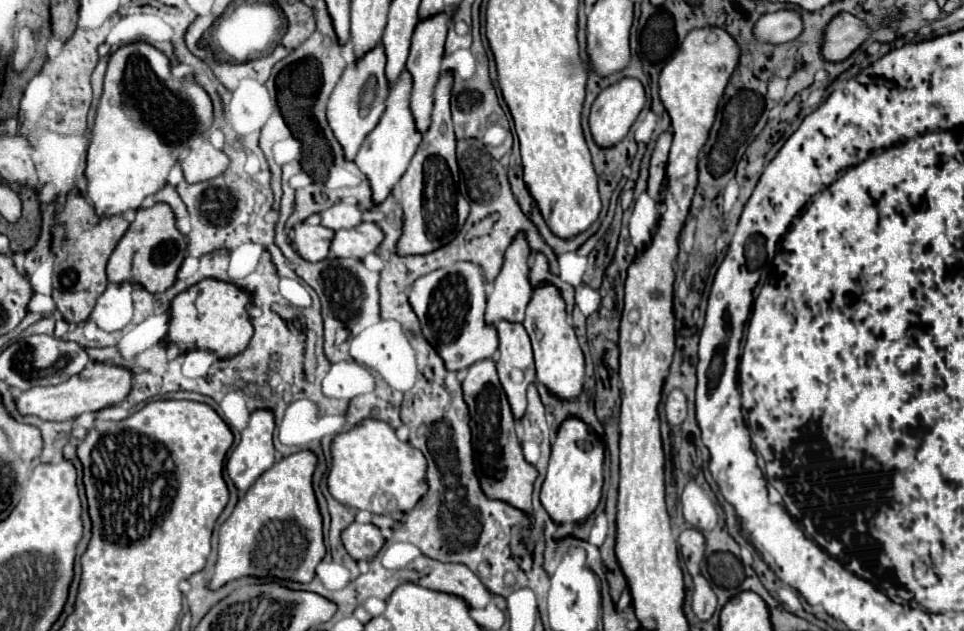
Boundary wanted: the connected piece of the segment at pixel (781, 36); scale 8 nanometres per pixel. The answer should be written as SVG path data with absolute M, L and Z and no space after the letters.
M775 11L759 17L753 34L759 41L767 41L773 45L787 43L797 39L801 33L801 17L795 11Z

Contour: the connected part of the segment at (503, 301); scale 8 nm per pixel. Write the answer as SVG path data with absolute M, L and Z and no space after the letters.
M517 235L515 241L509 245L507 253L505 253L505 263L503 269L499 273L499 277L495 279L493 291L487 297L487 311L485 311L485 323L487 325L495 325L497 321L509 321L509 323L521 323L523 315L525 315L525 307L531 299L531 283L527 281L527 273L529 273L529 247L523 235Z

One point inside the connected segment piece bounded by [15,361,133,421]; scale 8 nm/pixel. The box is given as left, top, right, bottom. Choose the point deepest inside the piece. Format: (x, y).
(100, 385)

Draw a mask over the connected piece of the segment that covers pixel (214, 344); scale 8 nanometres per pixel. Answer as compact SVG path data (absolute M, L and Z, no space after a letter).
M205 279L193 285L191 289L183 291L171 301L165 343L179 347L181 353L187 353L193 349L205 349L215 353L219 359L235 357L249 345L253 337L251 317L245 311L247 301L251 301L251 295L237 289L231 283Z

